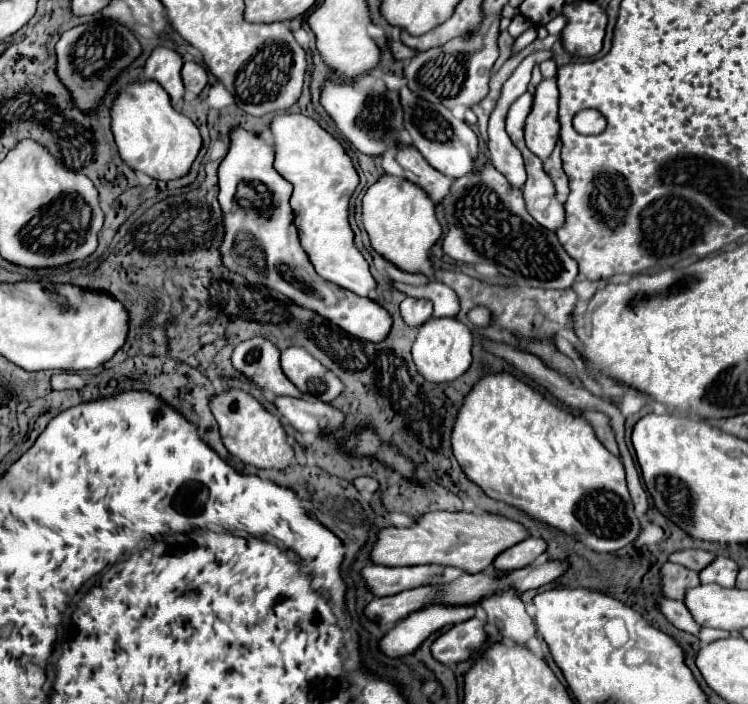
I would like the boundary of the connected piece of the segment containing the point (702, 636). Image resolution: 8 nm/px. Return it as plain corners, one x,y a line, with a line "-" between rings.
702,628
698,637
700,639
701,644
708,644
718,639
727,638
729,636
730,633
725,630
719,629
709,630

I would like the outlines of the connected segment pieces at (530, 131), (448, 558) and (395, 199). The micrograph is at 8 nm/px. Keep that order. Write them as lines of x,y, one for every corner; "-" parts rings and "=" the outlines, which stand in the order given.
545,79
533,95
533,109
525,123
525,143
529,151
545,161
555,147
557,135
557,85
555,81
=
435,511
423,515
413,527
387,527
379,531
377,545
371,551
373,563
379,565
451,565
465,573
481,573
491,567
493,559
525,539
527,529
499,515
473,515
467,511
=
387,173
379,175
363,197
363,225
371,247
385,259
409,273
421,271
433,277
429,249
435,241
439,241
443,231
435,217
435,203
421,187
415,187
415,183
409,183
403,177
393,177

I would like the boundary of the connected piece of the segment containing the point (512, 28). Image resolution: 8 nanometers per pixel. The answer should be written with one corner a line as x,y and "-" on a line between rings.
513,19
507,31
509,31
511,37
517,37
517,35
521,35
523,31
527,31
529,27
533,27
533,23
531,23
529,19

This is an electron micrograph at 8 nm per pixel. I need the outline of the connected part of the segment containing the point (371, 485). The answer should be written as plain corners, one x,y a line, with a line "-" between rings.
357,477
357,479
353,481
353,485
355,485
355,489
357,489
359,493
367,493
367,495
375,493
377,487
379,487
379,483
377,483
375,479
371,479
371,477

